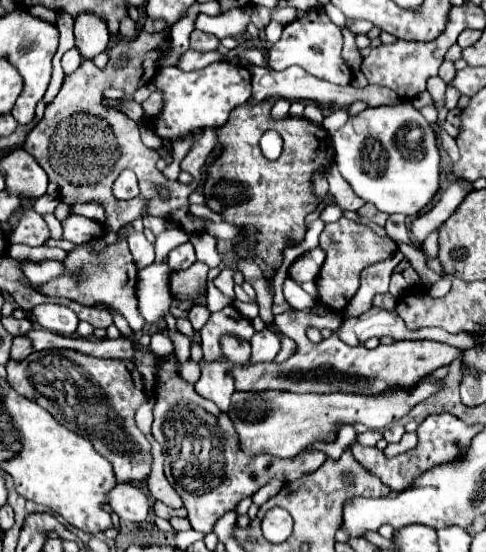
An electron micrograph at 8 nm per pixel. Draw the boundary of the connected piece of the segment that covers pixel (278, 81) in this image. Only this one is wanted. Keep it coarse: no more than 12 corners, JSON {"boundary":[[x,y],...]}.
{"boundary":[[299,66],[249,68],[253,96],[343,106],[397,104],[383,86],[335,86]]}

